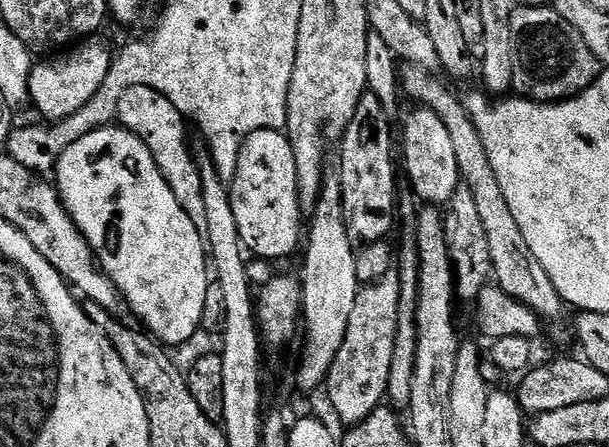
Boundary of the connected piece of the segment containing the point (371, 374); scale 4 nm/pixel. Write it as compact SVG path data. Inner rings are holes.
M392 269L380 281L365 284L358 290L355 308L345 330L344 344L324 384L331 409L345 425L362 423L377 407L383 406L396 343L396 329L399 328L399 305L400 279L397 270Z

